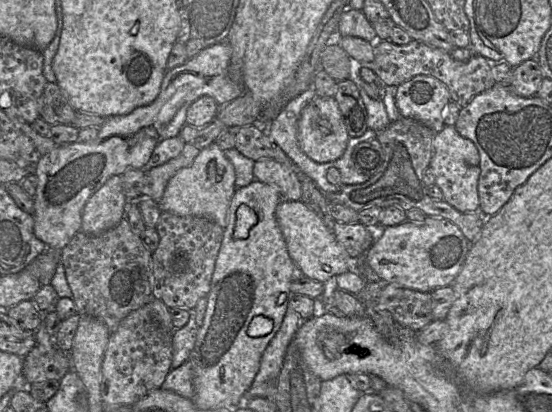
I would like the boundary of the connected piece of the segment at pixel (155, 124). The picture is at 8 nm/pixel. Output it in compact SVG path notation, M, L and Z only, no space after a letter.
M226 41L206 47L183 65L166 72L160 93L149 105L136 108L129 114L109 117L99 129L98 137L89 142L73 142L57 145L45 154L33 167L38 179L34 197L34 228L36 238L44 242L48 249L61 251L81 231L82 212L89 198L98 191L112 176L122 176L129 169L144 170L156 146L165 139L179 135L186 125L186 113L189 106L202 96L210 96L219 106L225 105L243 95L244 88L229 76L232 49Z

